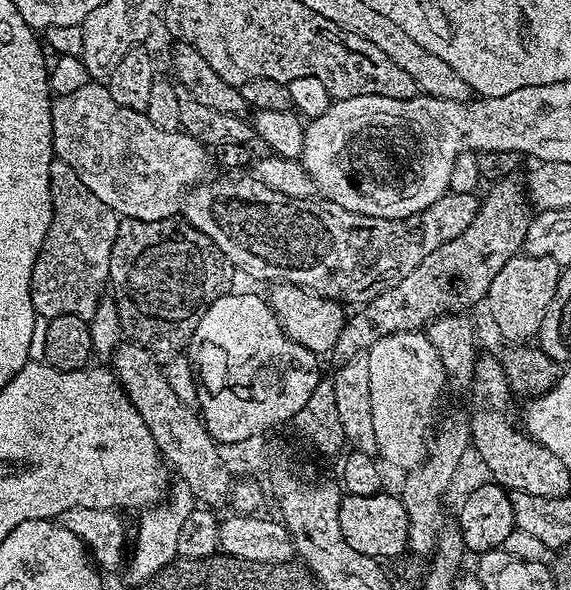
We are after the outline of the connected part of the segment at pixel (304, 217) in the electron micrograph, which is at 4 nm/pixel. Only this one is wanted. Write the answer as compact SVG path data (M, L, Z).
M252 177L252 179L223 178L227 179L219 179L216 183L203 181L192 187L183 204L182 218L192 227L213 239L217 249L221 249L221 253L225 253L225 257L236 272L243 274L244 271L245 274L252 275L255 279L271 279L270 281L275 283L292 283L298 287L306 287L307 290L314 291L316 295L321 295L325 299L336 300L343 305L348 305L347 303L362 305L377 298L381 293L385 293L385 289L405 281L405 277L409 277L409 273L413 273L413 269L417 269L417 265L421 265L421 261L425 261L425 257L429 257L429 253L433 253L433 249L441 249L441 245L445 245L445 241L453 241L453 237L457 237L457 233L465 233L465 229L469 229L473 217L479 212L481 202L480 196L475 193L457 193L456 195L448 193L441 196L437 201L433 201L433 205L429 205L429 209L425 209L416 215L410 215L404 219L382 219L381 217L362 215L349 209L341 209L337 204L326 202L319 197L294 199L285 193L274 191L272 187L265 186L262 179L258 177Z

